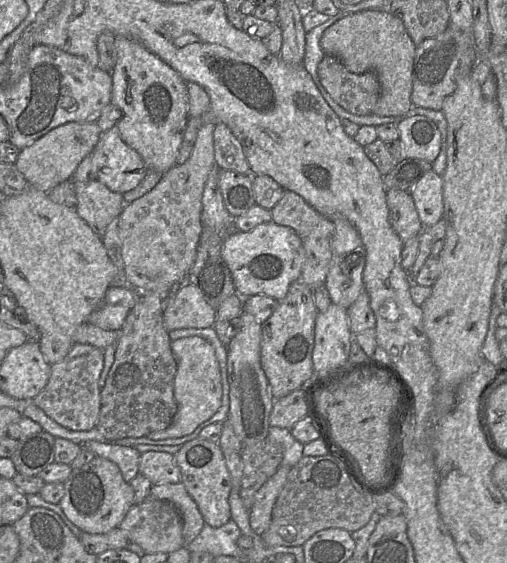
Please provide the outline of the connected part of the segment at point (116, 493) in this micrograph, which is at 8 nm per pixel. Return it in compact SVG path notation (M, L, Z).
M95 456L92 461L72 472L66 482L64 482L65 494L58 503L68 517L82 532L89 534L104 534L118 528L127 512L134 506L134 492L129 483L125 482L119 467L104 458Z

